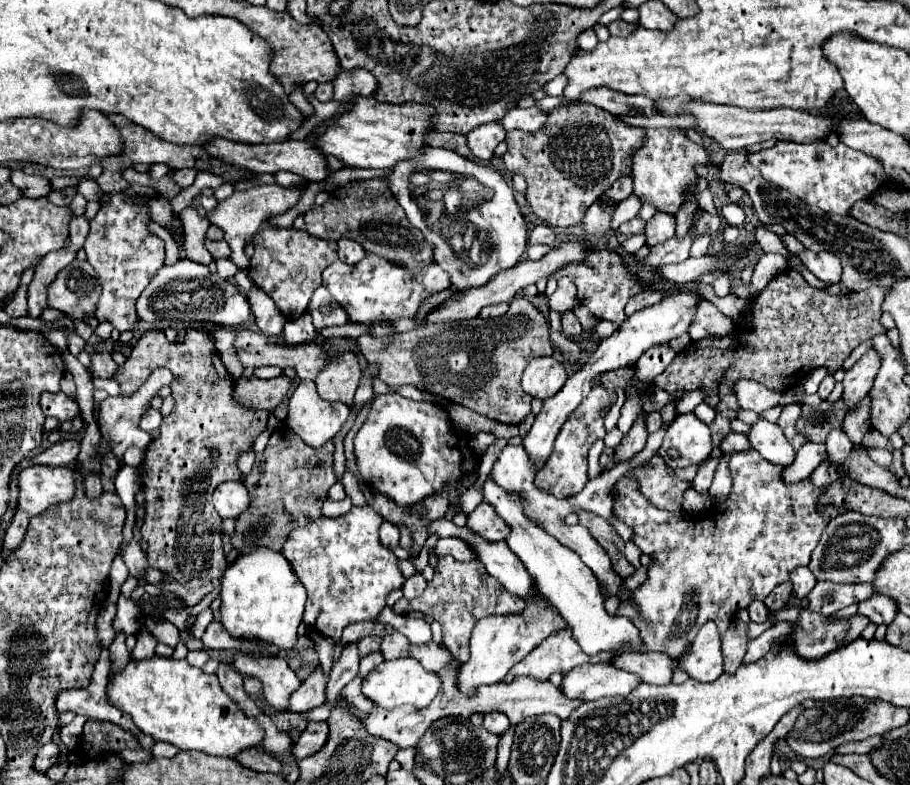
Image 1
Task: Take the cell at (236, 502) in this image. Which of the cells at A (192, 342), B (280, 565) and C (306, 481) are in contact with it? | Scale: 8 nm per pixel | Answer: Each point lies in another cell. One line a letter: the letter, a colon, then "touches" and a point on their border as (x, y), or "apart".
A: touches (214, 489)
B: apart
C: touches (248, 498)

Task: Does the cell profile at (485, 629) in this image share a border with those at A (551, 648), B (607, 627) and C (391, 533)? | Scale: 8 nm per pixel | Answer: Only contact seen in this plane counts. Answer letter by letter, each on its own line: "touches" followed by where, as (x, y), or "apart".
A: touches (538, 645)
B: touches (553, 607)
C: apart

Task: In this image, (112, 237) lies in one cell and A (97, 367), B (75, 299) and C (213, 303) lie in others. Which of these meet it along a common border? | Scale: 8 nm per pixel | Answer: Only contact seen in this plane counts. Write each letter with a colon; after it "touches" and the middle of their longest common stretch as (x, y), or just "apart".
A: apart
B: touches (98, 282)
C: touches (146, 287)

